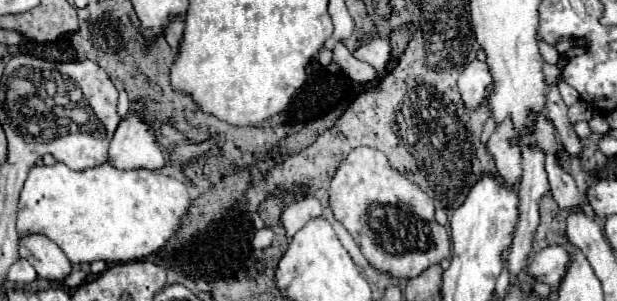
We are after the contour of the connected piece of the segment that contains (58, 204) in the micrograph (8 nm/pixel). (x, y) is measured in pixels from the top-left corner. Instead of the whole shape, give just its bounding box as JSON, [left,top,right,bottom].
[17,162,191,264]

